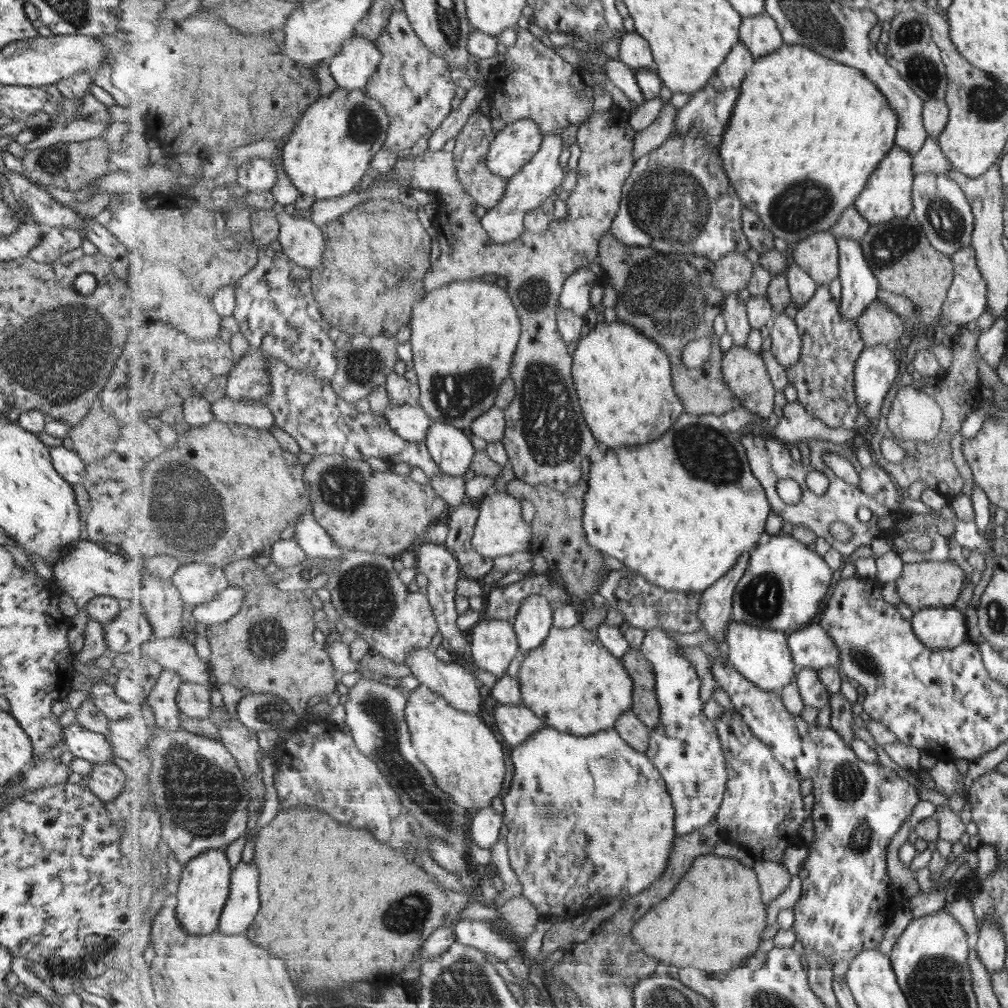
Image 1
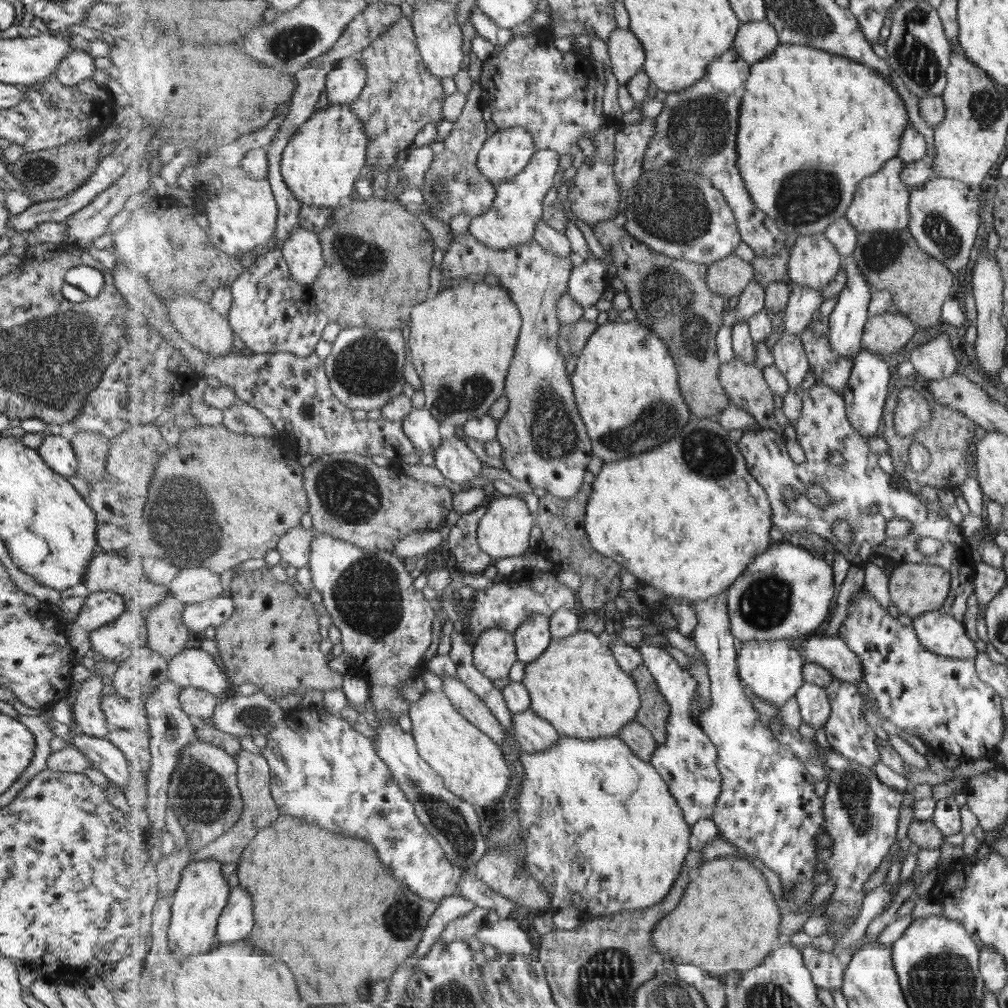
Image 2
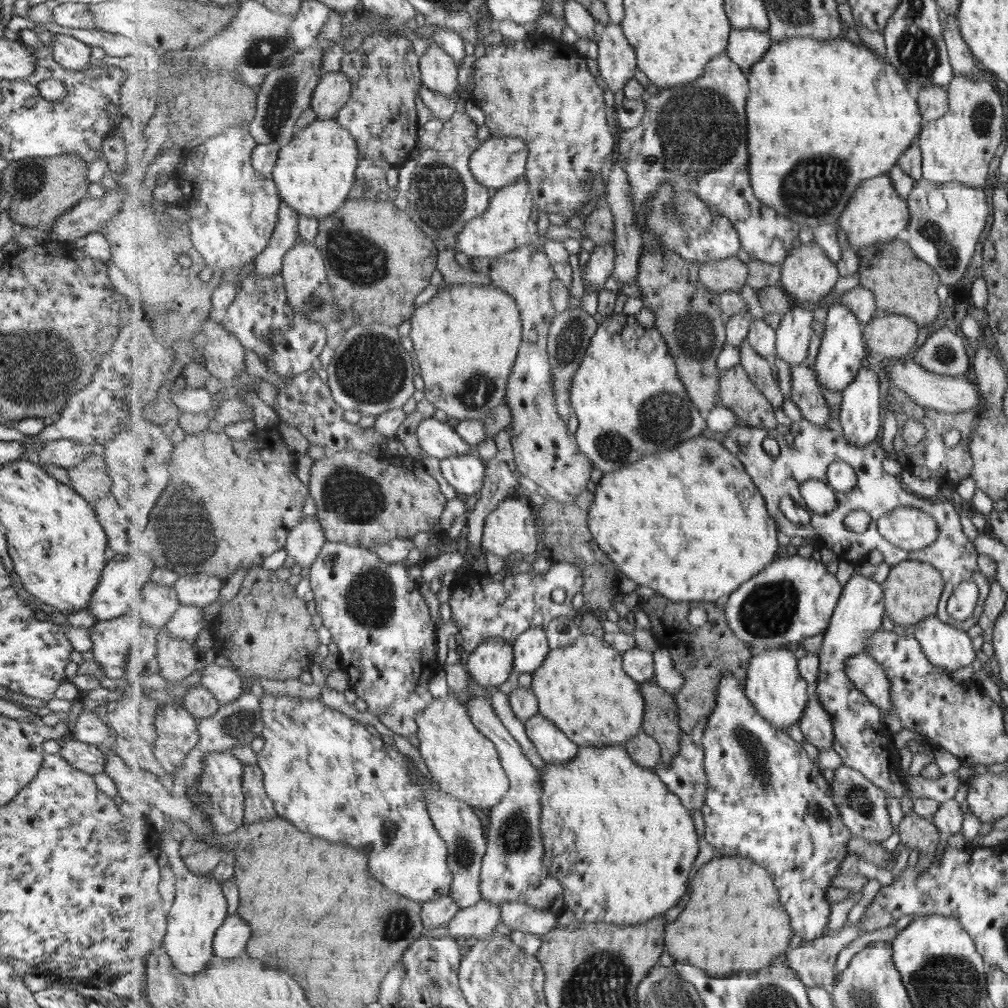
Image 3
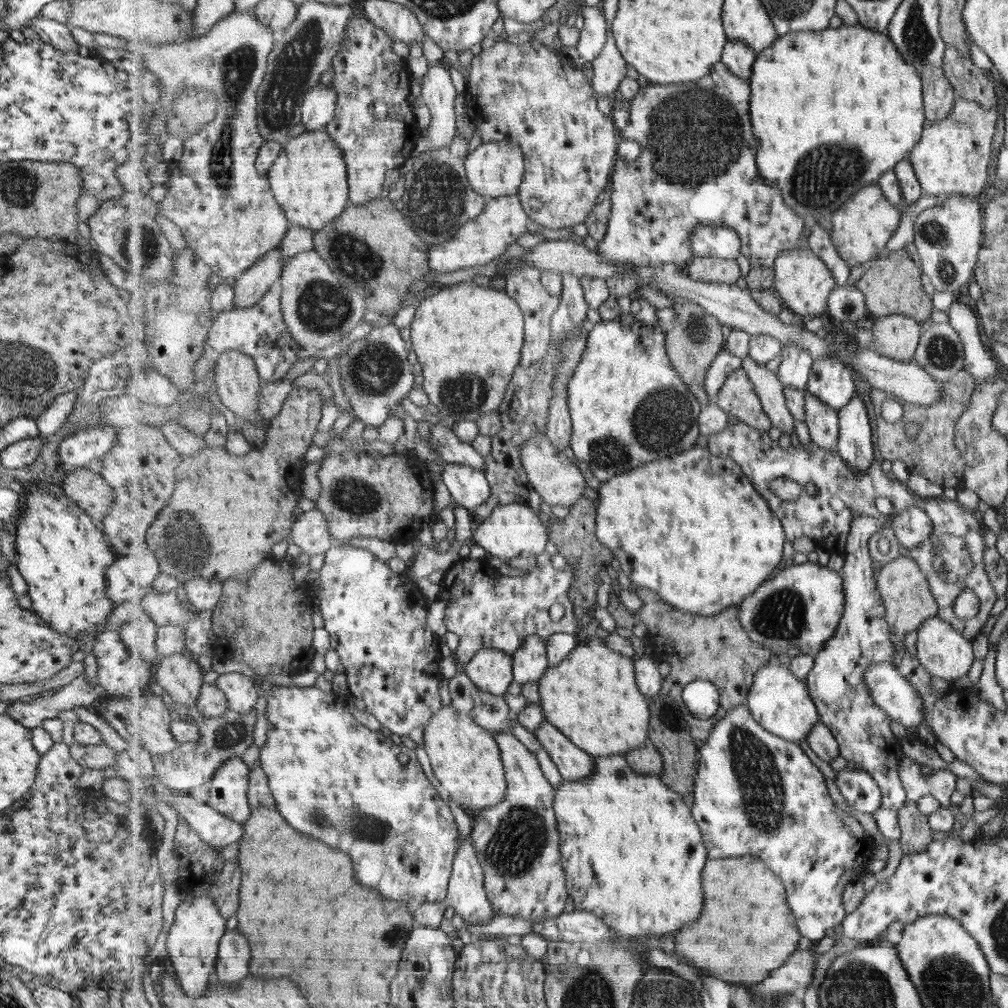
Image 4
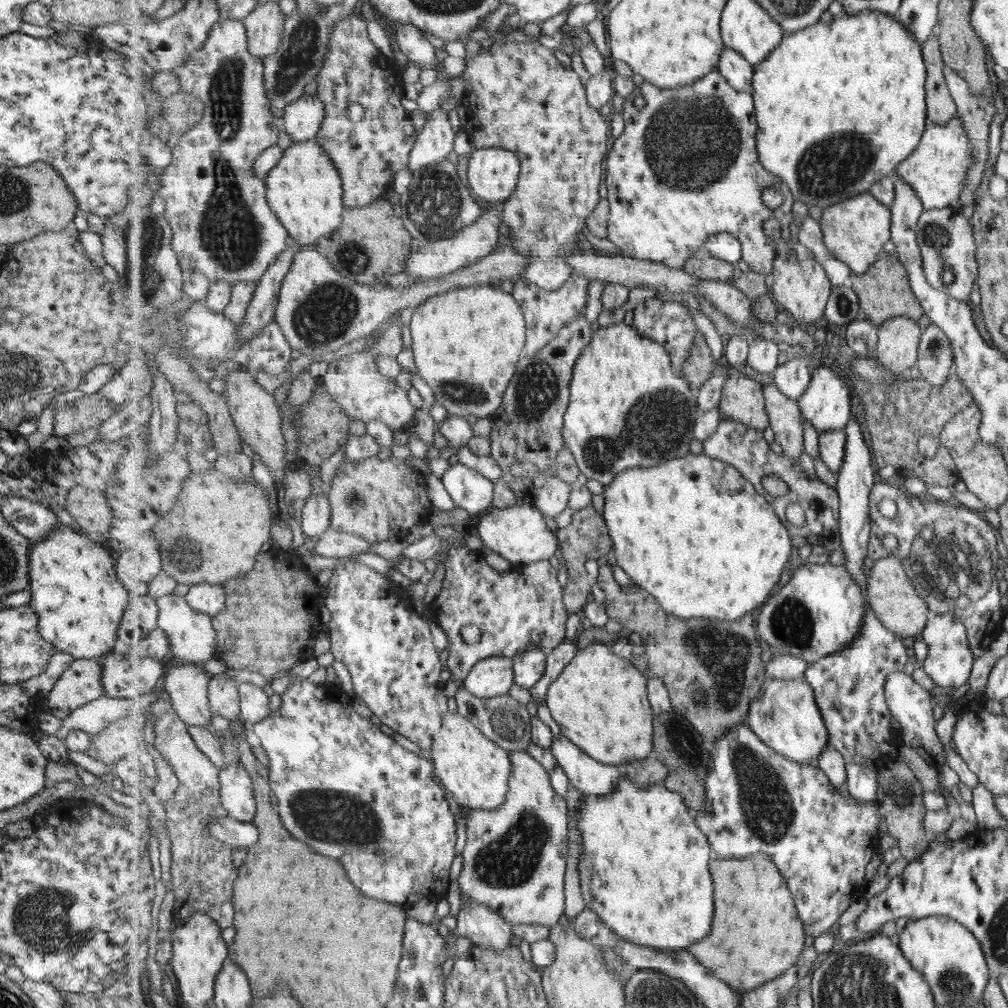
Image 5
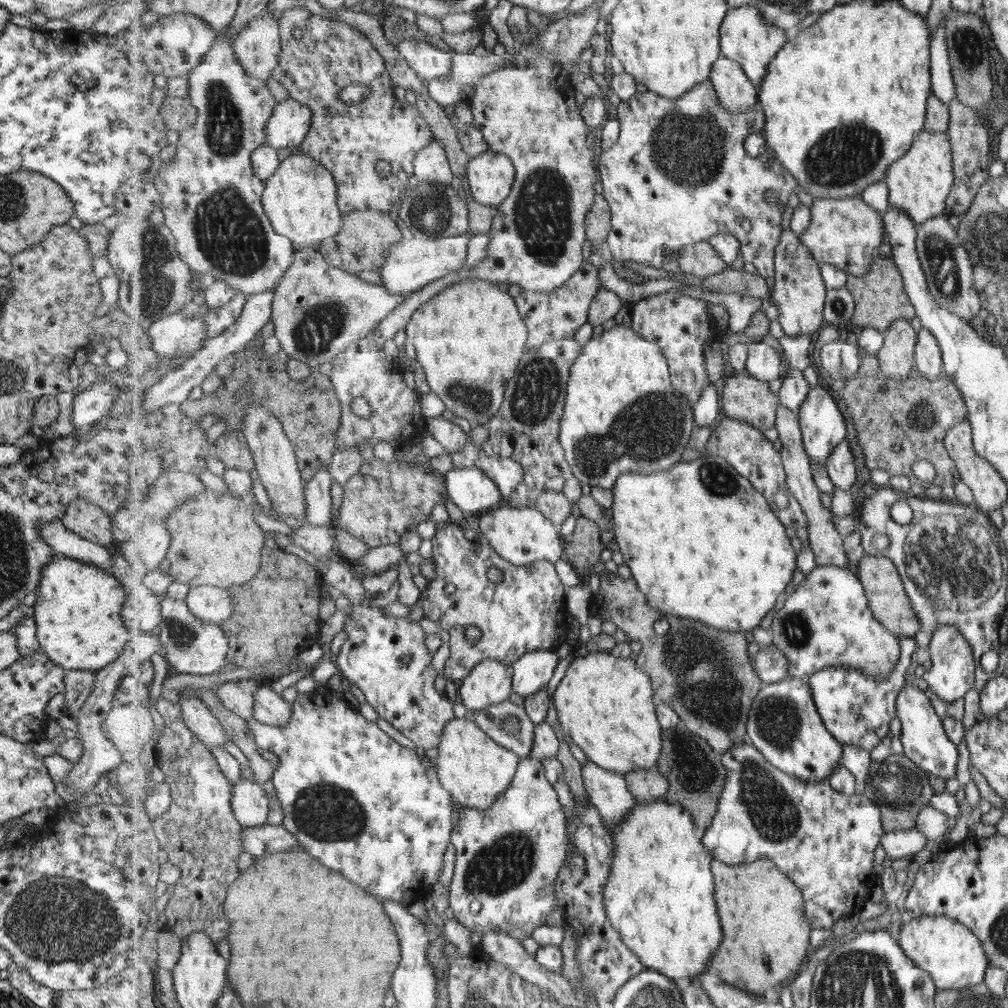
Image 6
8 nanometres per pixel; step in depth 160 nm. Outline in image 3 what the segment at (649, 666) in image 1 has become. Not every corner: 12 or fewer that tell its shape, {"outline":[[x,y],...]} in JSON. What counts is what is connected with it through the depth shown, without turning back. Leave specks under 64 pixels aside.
{"outline":[[656,679],[640,688],[643,730],[660,744],[663,764],[681,750],[678,702]]}

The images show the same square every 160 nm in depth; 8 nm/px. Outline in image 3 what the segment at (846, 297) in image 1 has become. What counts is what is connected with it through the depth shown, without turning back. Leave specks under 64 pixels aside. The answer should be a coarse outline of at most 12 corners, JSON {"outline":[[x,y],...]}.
{"outline":[[827,310],[815,360],[821,385],[844,391],[865,358],[864,323]]}

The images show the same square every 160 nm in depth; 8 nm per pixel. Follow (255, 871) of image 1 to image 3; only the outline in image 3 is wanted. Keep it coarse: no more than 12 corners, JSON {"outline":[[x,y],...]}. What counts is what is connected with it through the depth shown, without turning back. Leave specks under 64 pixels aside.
{"outline":[[237,914],[225,919],[214,938],[223,960],[245,952],[251,926]]}

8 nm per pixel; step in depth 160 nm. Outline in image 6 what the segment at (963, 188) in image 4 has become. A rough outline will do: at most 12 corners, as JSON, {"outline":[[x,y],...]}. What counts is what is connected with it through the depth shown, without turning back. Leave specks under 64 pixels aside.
{"outline":[[924,129],[889,166],[889,205],[919,226],[945,214],[949,133]]}

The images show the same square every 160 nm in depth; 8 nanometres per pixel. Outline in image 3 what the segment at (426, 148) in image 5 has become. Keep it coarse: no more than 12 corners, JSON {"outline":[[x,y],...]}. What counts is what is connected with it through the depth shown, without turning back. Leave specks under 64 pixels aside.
{"outline":[[437,42],[420,57],[427,89],[453,97],[459,86],[455,58]]}

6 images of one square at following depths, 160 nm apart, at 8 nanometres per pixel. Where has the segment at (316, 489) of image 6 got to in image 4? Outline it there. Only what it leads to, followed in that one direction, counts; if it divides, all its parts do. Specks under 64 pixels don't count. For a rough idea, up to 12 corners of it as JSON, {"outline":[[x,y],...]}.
{"outline":[[317,506],[298,516],[291,541],[309,556],[335,543]]}

